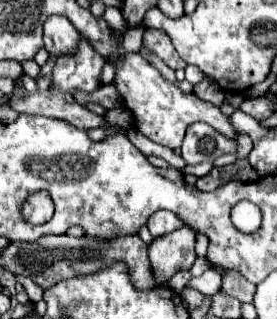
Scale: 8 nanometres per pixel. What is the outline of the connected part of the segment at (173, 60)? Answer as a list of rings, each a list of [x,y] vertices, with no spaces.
[[[146,29],[144,31],[144,47],[150,49],[156,57],[160,57],[170,69],[184,69],[186,67],[186,61],[176,53],[170,37],[164,33],[164,31],[158,31],[158,29]]]

